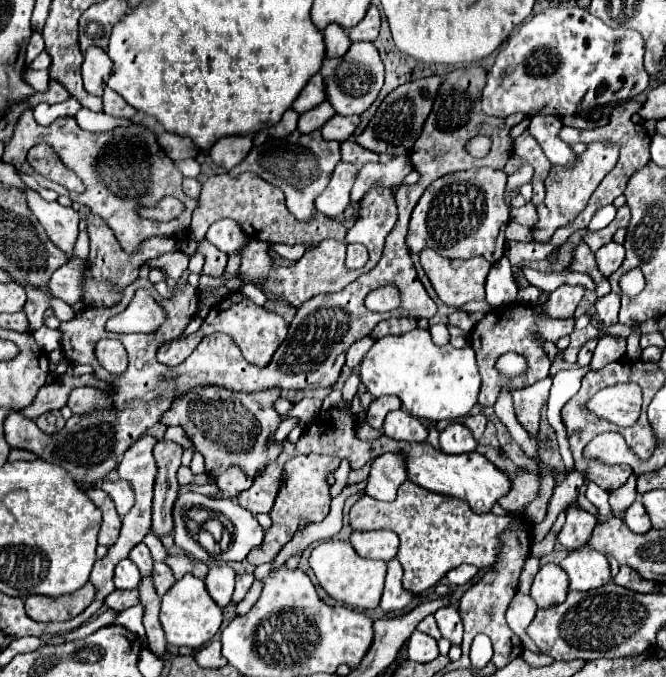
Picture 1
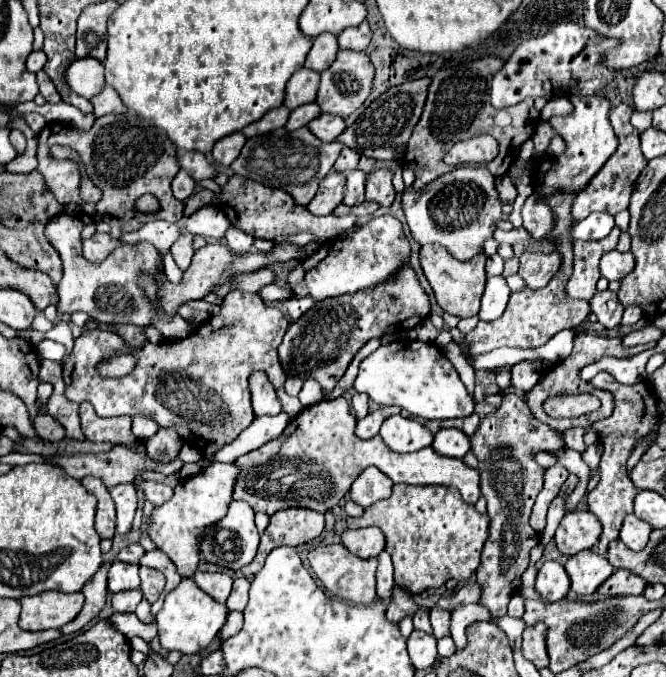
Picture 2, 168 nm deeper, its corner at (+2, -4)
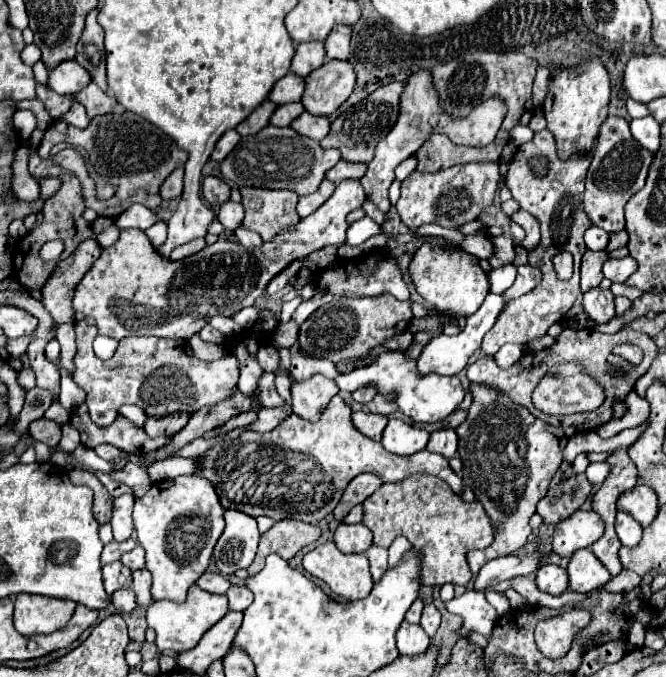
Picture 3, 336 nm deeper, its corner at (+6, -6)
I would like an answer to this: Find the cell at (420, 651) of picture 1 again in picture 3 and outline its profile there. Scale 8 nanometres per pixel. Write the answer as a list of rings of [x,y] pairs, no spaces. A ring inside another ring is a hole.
[[[404,621],[396,633],[396,645],[402,655],[418,657],[428,649],[430,637],[426,635],[426,631],[420,625],[410,625]]]

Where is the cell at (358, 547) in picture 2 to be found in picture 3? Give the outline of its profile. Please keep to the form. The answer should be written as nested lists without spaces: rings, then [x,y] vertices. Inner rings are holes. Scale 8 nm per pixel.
[[[340,523],[334,533],[334,543],[342,553],[366,553],[372,547],[372,533],[362,523],[358,525]]]

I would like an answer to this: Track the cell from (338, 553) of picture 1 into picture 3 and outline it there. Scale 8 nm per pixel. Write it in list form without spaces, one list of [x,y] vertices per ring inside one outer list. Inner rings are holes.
[[[324,543],[304,555],[304,569],[322,579],[336,595],[358,601],[370,595],[372,577],[366,555],[346,555],[334,543]]]

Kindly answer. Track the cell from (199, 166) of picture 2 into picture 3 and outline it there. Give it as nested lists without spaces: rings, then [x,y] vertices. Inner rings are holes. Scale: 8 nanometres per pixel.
[[[208,175],[204,177],[204,183],[202,183],[202,195],[210,207],[218,207],[226,199],[230,199],[230,187],[224,179]]]

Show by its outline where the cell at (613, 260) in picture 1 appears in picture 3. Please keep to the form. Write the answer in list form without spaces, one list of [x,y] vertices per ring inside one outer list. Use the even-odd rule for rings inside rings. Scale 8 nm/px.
[[[628,255],[628,257],[622,257],[622,259],[608,259],[602,267],[604,271],[604,277],[614,281],[614,283],[624,283],[624,279],[628,279],[634,271],[636,271],[636,261]]]

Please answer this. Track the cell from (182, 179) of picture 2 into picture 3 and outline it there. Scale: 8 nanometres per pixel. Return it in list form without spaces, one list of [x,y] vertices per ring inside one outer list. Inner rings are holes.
[[[178,167],[174,169],[168,179],[162,183],[160,187],[160,195],[162,199],[170,201],[170,199],[178,199],[182,197],[182,187],[184,187],[184,167]]]

